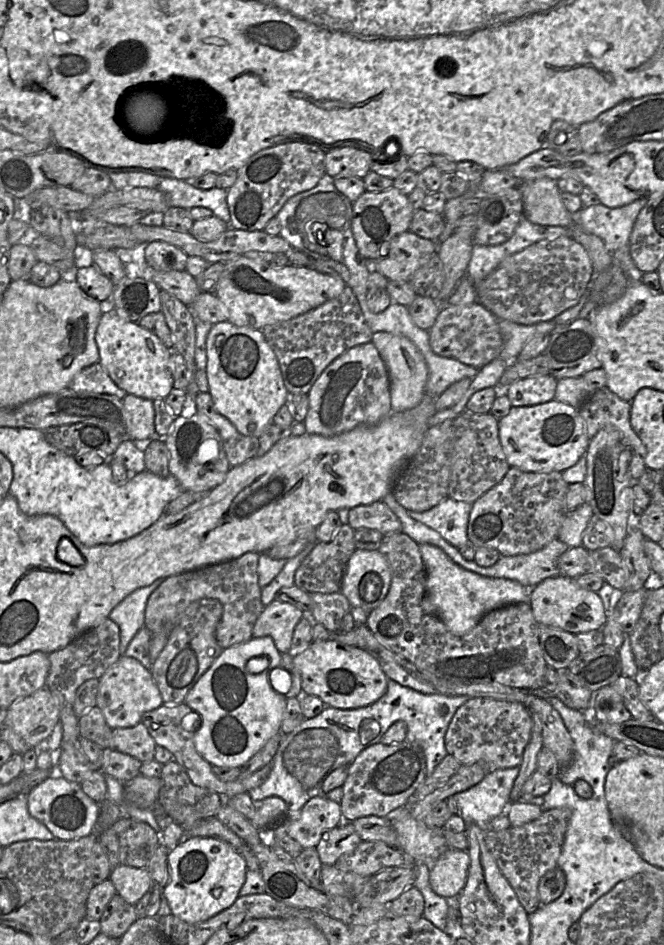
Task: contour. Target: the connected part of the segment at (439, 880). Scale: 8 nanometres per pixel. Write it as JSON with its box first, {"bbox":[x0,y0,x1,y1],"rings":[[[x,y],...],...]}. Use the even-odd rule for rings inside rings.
{"bbox":[429,849,470,898],"rings":[[[447,849],[430,864],[429,883],[432,890],[444,898],[457,898],[463,889],[470,865],[467,851]]]}

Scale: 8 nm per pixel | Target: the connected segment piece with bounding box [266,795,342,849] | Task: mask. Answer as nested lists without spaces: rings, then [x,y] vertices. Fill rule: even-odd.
[[[325,795],[311,798],[301,809],[299,818],[284,817],[268,830],[270,838],[289,836],[303,849],[315,848],[323,833],[342,822],[340,804]]]

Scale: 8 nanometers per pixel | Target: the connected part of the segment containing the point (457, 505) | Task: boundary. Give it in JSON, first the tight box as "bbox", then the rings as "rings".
{"bbox":[408,497,472,548],"rings":[[[450,497],[424,512],[408,511],[409,516],[437,531],[446,541],[460,548],[468,542],[467,527],[472,504]]]}

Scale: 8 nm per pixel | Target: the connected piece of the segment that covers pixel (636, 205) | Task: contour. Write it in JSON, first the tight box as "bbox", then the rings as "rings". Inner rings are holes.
{"bbox":[574,198,648,282],"rings":[[[639,198],[627,205],[617,208],[609,208],[599,203],[595,206],[584,207],[574,216],[574,222],[583,230],[591,233],[600,239],[605,244],[606,249],[611,253],[612,263],[616,263],[627,275],[630,282],[640,282],[641,275],[635,266],[629,251],[629,237],[632,232],[636,218],[640,210],[647,204],[648,198]]]}

